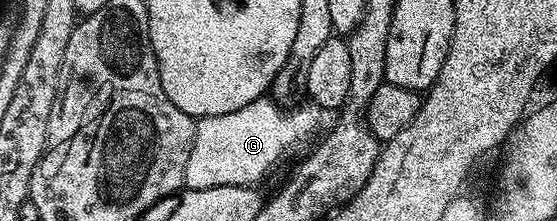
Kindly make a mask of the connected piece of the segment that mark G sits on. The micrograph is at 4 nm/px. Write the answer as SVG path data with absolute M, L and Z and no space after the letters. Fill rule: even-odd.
M264 97L249 101L249 105L241 109L233 109L233 113L221 113L217 117L198 120L193 149L189 153L189 165L185 165L184 184L193 191L225 185L259 185L282 161L286 151L305 142L318 129L319 115L320 108L307 101L288 109L274 99Z

